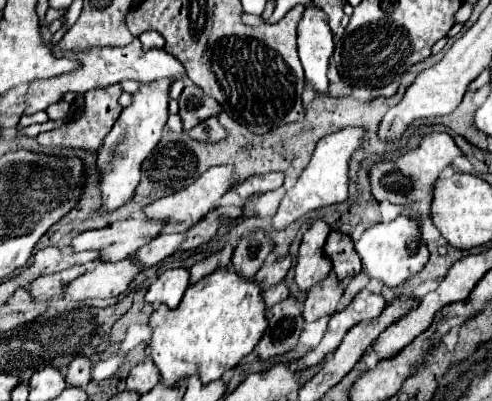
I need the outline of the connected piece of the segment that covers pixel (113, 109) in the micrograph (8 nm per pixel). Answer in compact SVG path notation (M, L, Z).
M115 84L107 89L97 89L97 91L87 91L85 93L85 109L79 117L73 121L49 131L49 133L39 133L37 143L43 147L71 147L71 149L85 149L85 151L97 151L99 145L103 143L105 135L111 131L113 123L121 115L123 107L119 105L119 97L123 95L121 85Z

